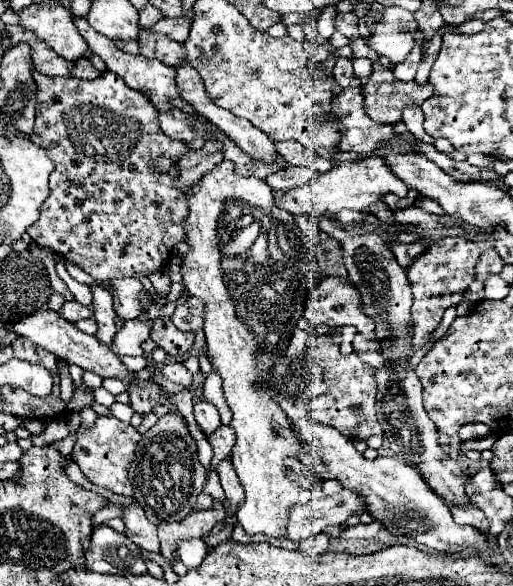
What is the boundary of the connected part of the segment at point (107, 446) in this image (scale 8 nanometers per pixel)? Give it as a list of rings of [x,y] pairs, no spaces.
[[[101,417],[99,421],[95,421],[95,425],[91,427],[89,433],[85,433],[77,439],[75,449],[73,449],[73,461],[81,467],[81,471],[85,473],[85,477],[91,483],[105,487],[117,495],[131,497],[133,485],[131,485],[127,473],[129,473],[131,457],[135,457],[135,445],[139,443],[139,437],[141,437],[141,433],[133,425],[123,423],[117,417]]]

